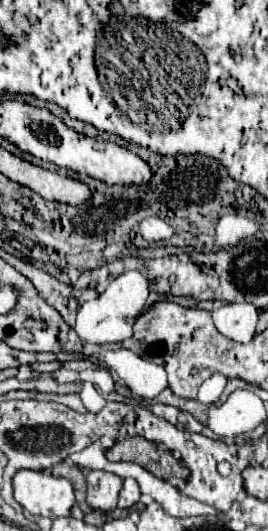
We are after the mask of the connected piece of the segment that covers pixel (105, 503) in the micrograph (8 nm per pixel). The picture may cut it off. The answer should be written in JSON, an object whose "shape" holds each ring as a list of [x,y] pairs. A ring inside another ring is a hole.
{"shape":[[[82,470],[86,475],[88,505],[98,511],[114,511],[118,493],[122,489],[122,479],[114,473],[102,470]]]}

